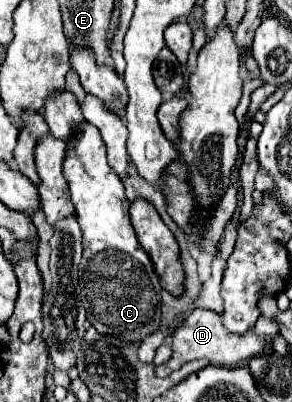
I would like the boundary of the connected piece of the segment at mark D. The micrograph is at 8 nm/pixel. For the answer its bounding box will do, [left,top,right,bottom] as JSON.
[155,308,267,378]

